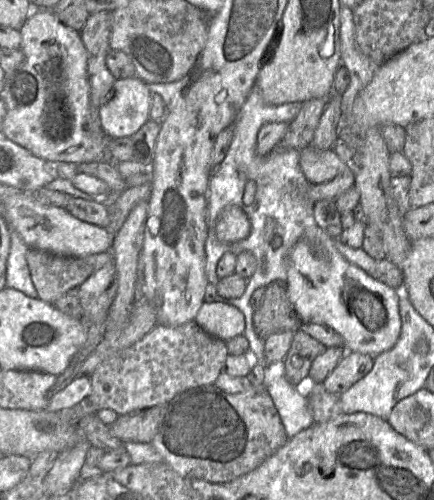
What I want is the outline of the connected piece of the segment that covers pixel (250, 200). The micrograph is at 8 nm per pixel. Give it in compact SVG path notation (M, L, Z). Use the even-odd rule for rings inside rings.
M254 86L241 106L232 124L233 139L225 158L211 171L206 191L207 239L205 242L205 275L209 283L216 286L219 277L216 266L226 252L235 255L251 252L257 262L254 274L247 280L244 293L239 298L224 298L216 295L214 301L238 308L245 317L243 336L247 338L254 362L267 367L264 355L264 340L258 337L253 326L253 311L250 298L259 287L266 287L276 280L287 281L289 255L295 244L306 231L315 227L314 201L310 198L311 183L300 167L300 150L276 147L267 155L257 155L256 141L260 128L266 123L290 123L297 116L302 103L292 102L281 105L265 103L259 89ZM228 205L240 207L247 215L251 229L249 235L240 241L218 240L215 226L221 211Z

